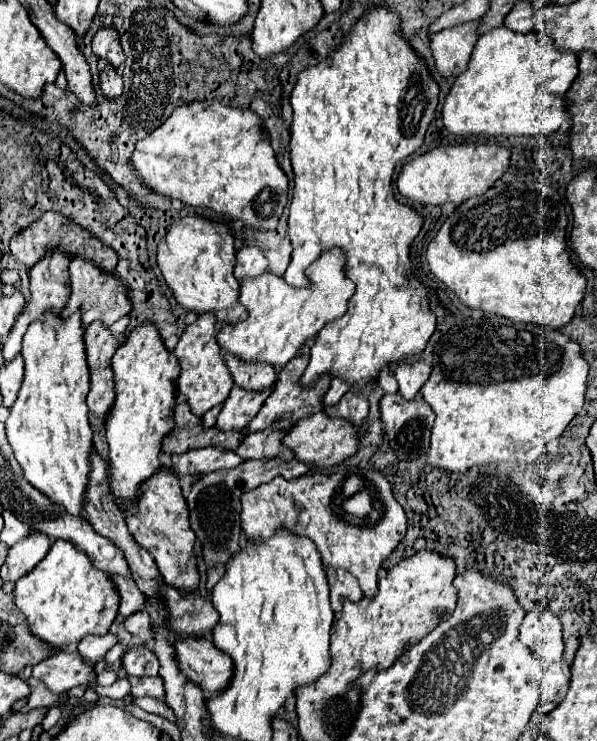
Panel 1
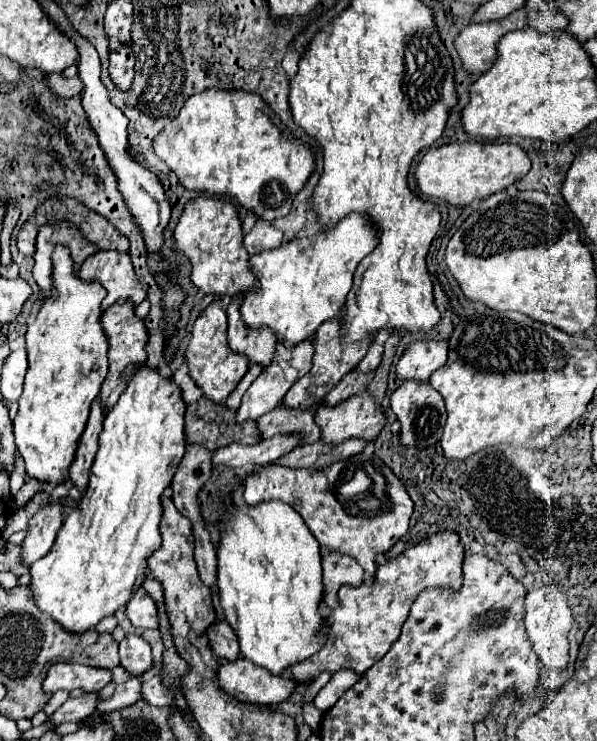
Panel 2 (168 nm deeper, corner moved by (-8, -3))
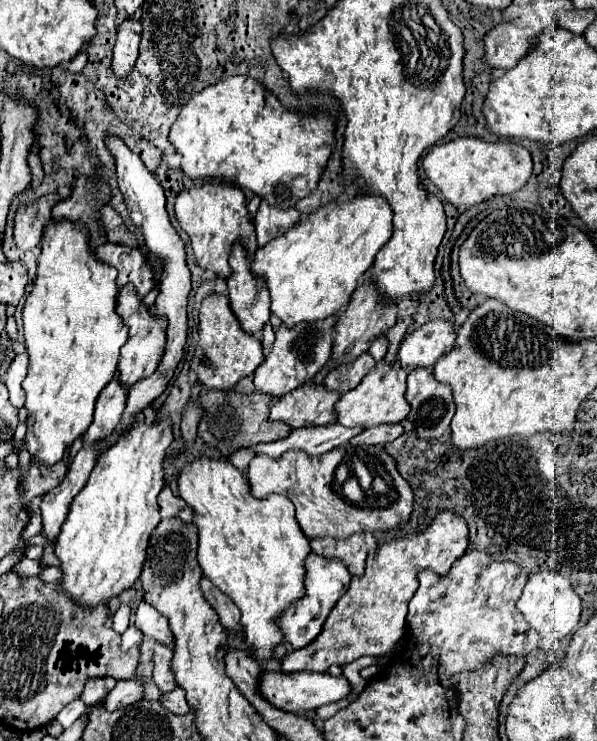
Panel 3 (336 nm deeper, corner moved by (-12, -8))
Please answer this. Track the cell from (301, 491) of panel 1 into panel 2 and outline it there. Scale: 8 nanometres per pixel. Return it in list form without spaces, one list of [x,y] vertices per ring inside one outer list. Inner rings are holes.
[[[334,463],[332,467],[324,467],[320,471],[308,471],[308,469],[288,469],[280,465],[266,465],[258,467],[252,477],[244,483],[244,501],[254,507],[264,501],[278,499],[282,503],[288,503],[294,511],[298,511],[304,519],[304,523],[312,529],[314,537],[318,539],[322,551],[334,551],[342,555],[350,555],[356,559],[364,571],[366,577],[372,579],[376,575],[376,555],[388,553],[408,531],[408,521],[412,515],[412,499],[408,497],[402,481],[386,467],[382,465],[380,471],[386,477],[386,493],[392,497],[392,505],[386,513],[378,513],[374,517],[368,515],[348,515],[346,509],[336,499],[336,485],[338,479],[344,475],[346,463]]]

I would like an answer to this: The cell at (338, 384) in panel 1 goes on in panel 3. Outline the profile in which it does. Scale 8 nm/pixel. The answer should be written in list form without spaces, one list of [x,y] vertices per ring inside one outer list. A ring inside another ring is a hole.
[[[378,336],[378,338],[372,342],[372,346],[370,346],[368,352],[372,354],[372,358],[374,358],[376,362],[380,362],[380,360],[384,358],[384,354],[388,352],[388,340],[386,340],[386,336]]]

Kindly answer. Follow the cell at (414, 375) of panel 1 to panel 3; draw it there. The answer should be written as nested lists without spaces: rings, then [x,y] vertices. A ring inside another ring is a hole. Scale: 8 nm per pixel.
[[[430,320],[412,334],[408,334],[400,346],[400,364],[408,368],[426,366],[432,368],[436,360],[452,348],[456,340],[456,328],[448,320]]]

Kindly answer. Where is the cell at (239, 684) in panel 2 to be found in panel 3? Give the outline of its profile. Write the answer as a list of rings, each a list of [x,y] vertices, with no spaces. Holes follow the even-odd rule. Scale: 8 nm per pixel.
[[[266,672],[262,674],[260,682],[262,696],[270,700],[276,708],[280,706],[286,712],[306,712],[306,710],[318,710],[324,704],[332,704],[338,700],[344,700],[350,696],[352,688],[344,676],[330,676],[330,674],[314,674],[314,672]]]

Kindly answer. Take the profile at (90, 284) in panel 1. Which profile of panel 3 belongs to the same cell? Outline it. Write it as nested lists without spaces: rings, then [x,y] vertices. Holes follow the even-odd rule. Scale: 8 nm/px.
[[[106,242],[94,250],[96,258],[118,270],[118,284],[134,284],[140,298],[154,288],[154,270],[140,248]]]

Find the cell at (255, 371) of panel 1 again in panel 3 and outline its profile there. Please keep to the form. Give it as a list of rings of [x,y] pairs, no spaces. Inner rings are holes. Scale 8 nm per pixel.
[[[238,240],[228,258],[232,274],[228,276],[230,306],[246,332],[258,332],[270,320],[270,294],[264,280],[252,274],[246,248]]]

